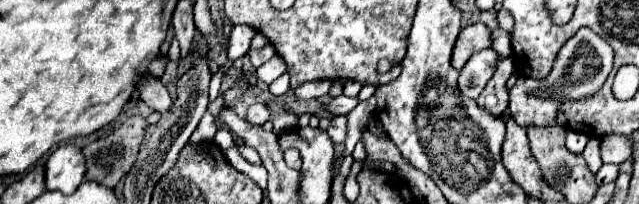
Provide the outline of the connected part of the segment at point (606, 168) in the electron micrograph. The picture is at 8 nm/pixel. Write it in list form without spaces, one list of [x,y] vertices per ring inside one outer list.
[[[604,164],[596,173],[598,186],[615,181],[619,175],[619,166],[615,164]]]

